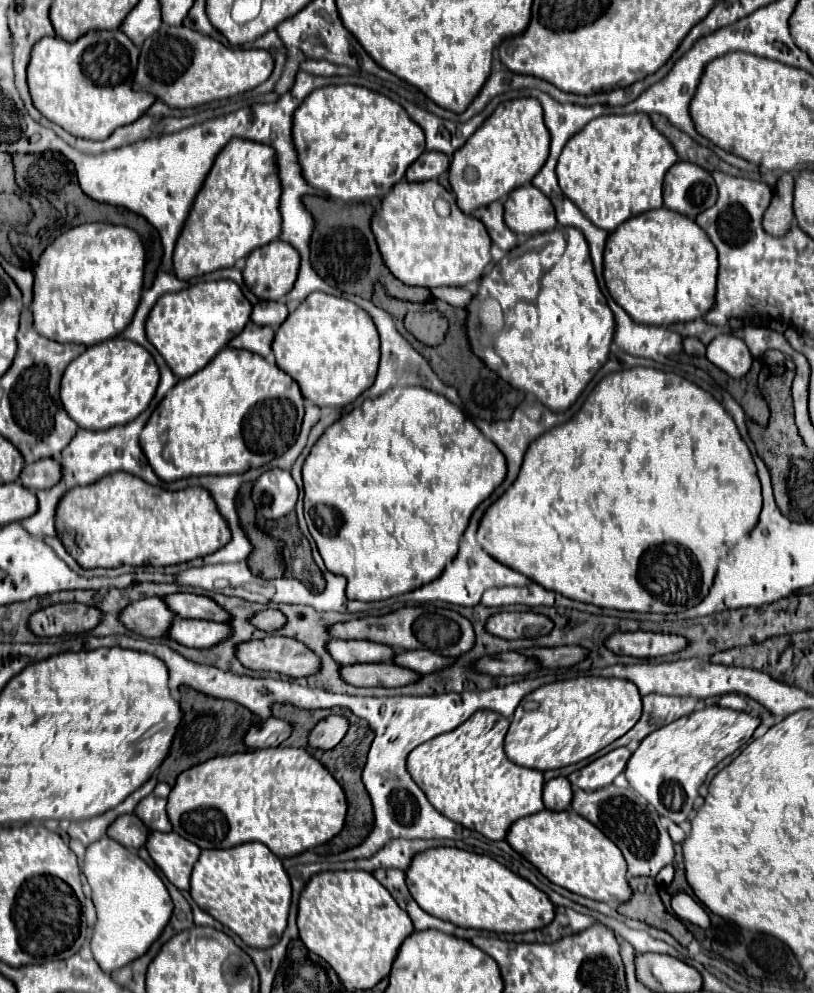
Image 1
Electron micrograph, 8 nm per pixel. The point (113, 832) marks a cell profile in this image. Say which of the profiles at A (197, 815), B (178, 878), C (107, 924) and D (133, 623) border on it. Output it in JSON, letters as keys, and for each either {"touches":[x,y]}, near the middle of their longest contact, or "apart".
{"A":"apart","B":{"touches":[147,838]},"C":{"touches":[120,843]},"D":"apart"}

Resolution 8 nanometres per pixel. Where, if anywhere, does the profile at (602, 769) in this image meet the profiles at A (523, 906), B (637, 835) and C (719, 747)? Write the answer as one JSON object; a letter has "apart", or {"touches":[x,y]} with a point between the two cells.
{"A":"apart","B":{"touches":[591,790]},"C":{"touches":[627,761]}}

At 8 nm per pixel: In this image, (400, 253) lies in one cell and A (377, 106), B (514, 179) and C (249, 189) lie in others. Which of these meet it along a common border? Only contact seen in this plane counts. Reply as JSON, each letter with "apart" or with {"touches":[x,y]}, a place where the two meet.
{"A":{"touches":[391,188]},"B":{"touches":[457,204]},"C":"apart"}

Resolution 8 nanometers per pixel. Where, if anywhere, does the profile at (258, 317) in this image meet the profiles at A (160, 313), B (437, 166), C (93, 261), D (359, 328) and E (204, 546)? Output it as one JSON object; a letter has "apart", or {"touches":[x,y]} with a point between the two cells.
{"A":{"touches":[249,313]},"B":"apart","C":"apart","D":{"touches":[282,322]},"E":"apart"}

